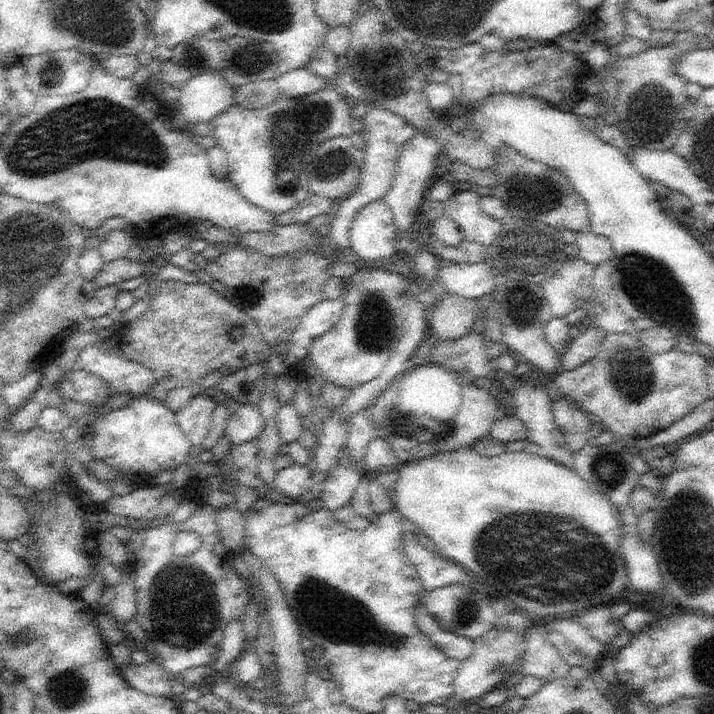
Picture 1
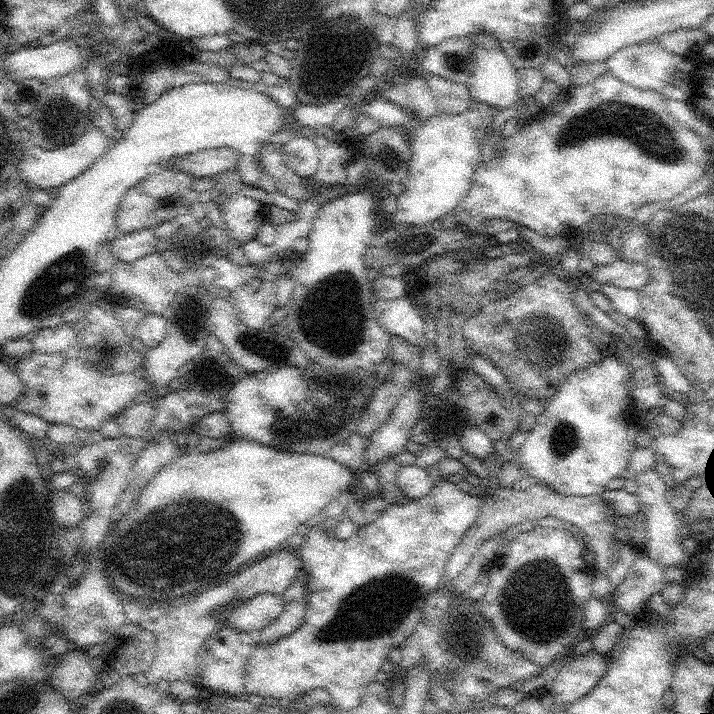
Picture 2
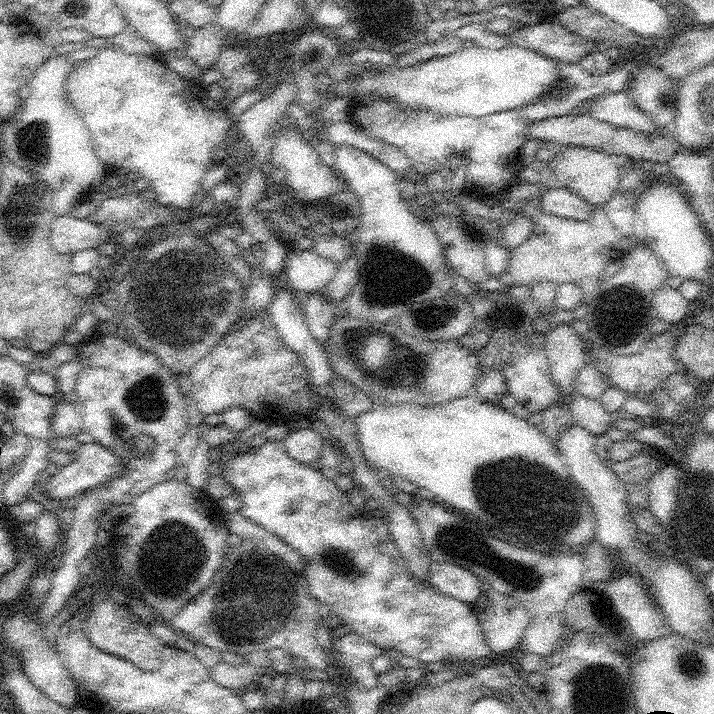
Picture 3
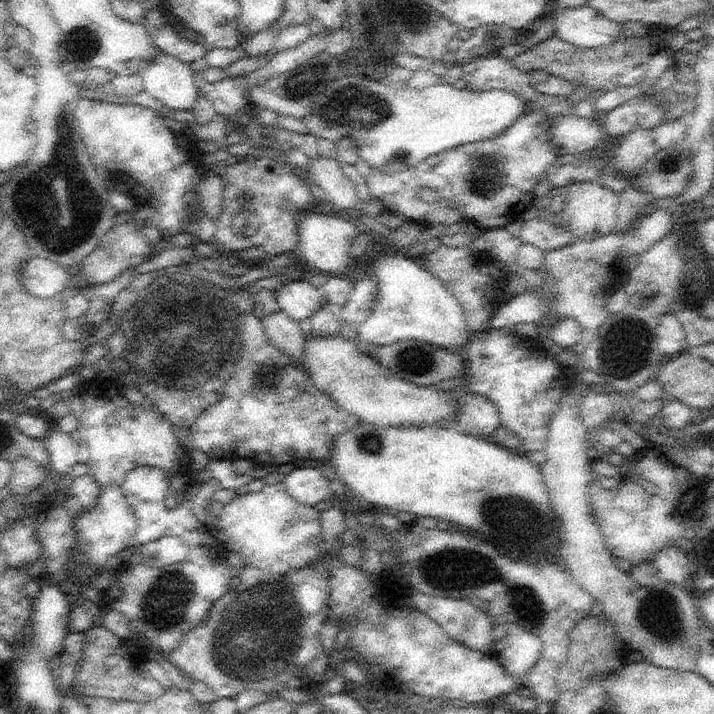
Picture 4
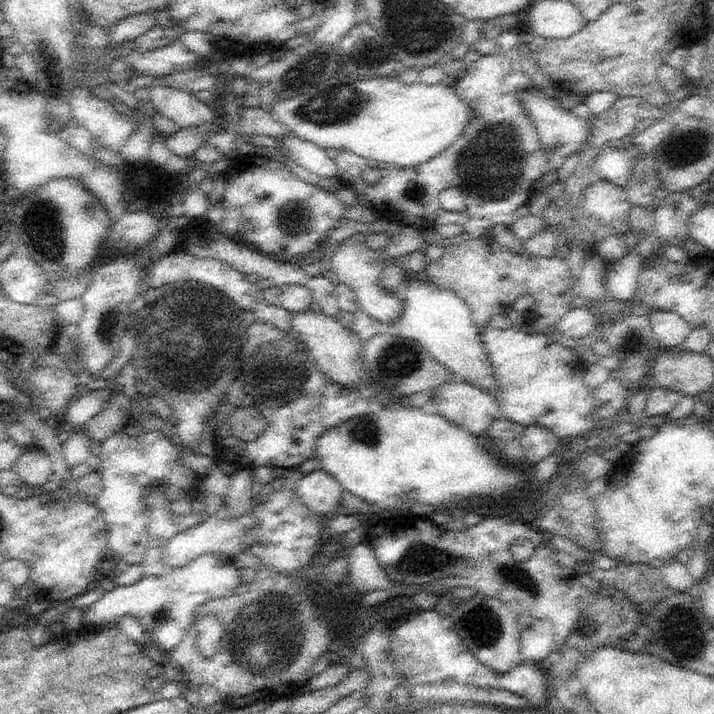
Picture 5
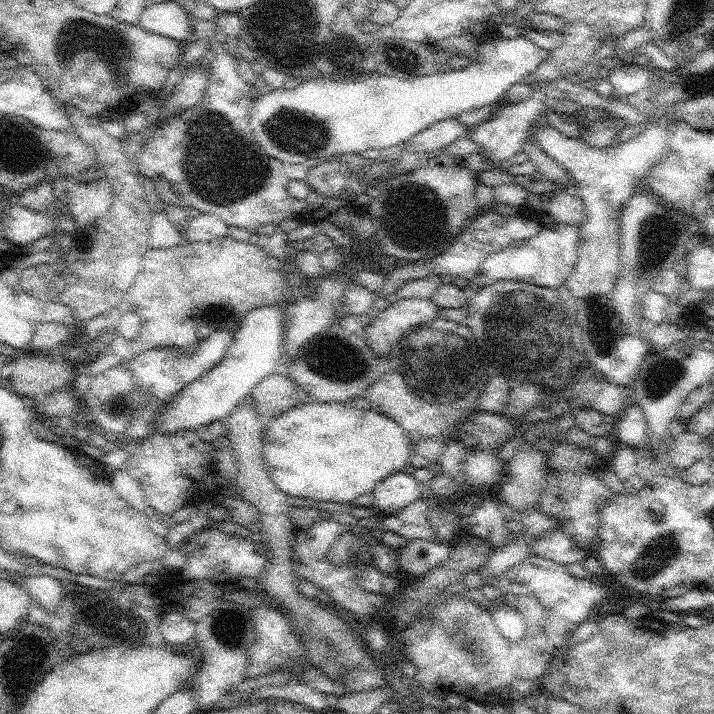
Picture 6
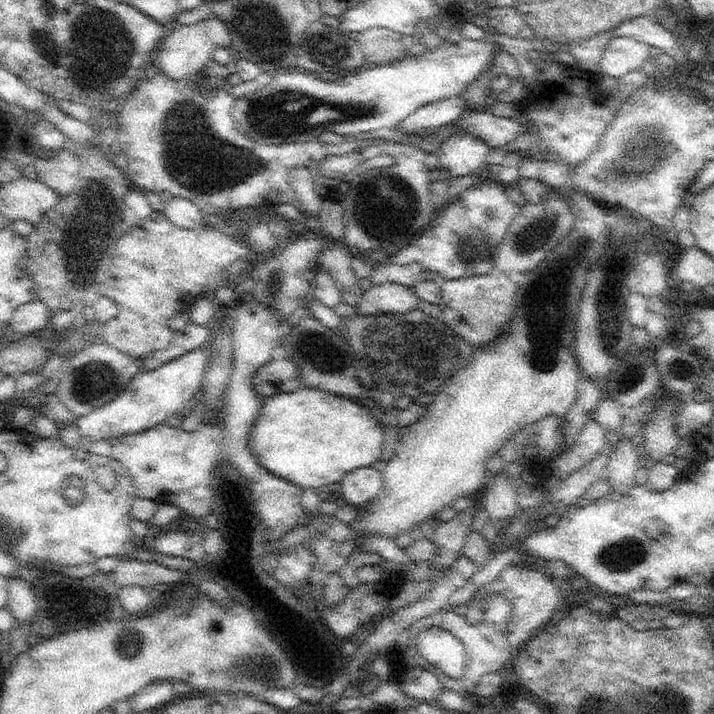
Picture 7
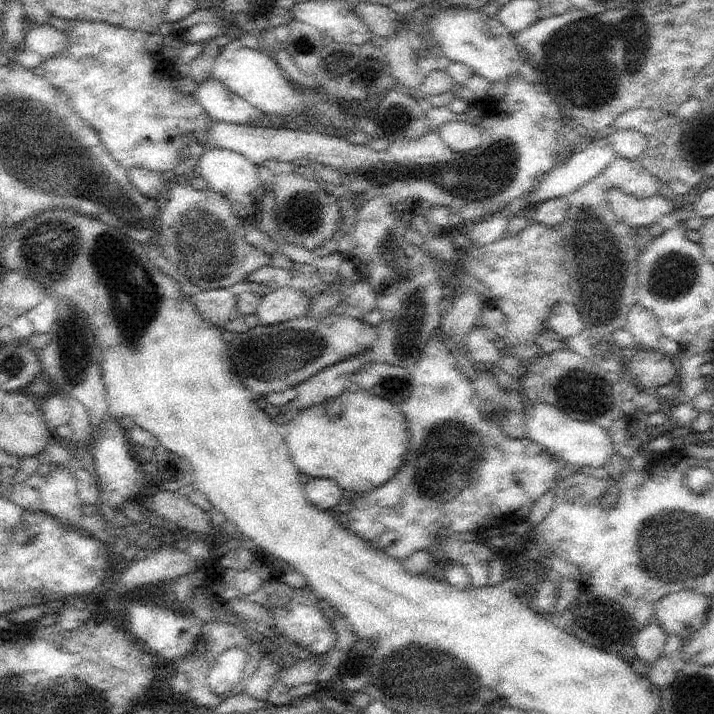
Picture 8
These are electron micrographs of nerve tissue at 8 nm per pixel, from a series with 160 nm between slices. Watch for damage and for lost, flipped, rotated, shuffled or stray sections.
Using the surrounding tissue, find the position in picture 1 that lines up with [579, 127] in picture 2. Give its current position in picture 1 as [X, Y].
[134, 127]

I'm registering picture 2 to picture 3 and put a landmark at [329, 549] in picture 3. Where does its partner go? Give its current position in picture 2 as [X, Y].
[384, 587]

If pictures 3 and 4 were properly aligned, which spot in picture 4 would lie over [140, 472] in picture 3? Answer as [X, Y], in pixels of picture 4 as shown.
[139, 513]

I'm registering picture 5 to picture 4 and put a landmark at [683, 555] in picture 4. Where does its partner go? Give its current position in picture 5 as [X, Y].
[689, 549]

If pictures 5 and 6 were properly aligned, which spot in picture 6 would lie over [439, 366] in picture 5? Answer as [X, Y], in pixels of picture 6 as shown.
[276, 367]

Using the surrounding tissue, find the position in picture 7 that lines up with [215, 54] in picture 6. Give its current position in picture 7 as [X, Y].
[191, 41]

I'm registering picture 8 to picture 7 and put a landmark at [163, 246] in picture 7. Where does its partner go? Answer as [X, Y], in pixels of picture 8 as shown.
[521, 259]

